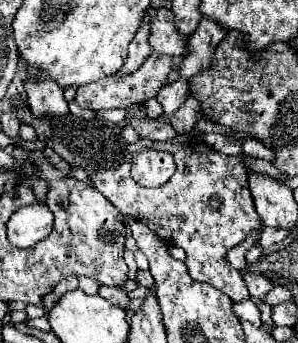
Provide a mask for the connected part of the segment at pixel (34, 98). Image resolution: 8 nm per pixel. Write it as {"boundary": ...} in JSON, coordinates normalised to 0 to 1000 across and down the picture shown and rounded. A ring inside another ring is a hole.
{"boundary":[[[97,207],[84,213],[84,265],[91,300],[117,335],[225,335],[225,294],[211,289],[211,259],[178,242],[178,230],[138,230],[138,242],[111,242],[97,230]]]}

